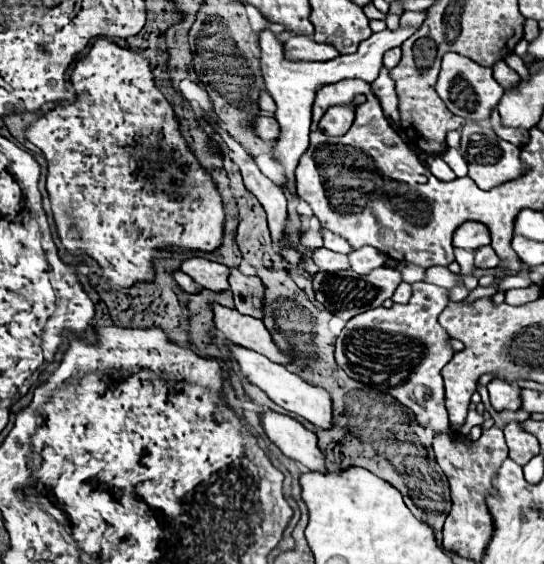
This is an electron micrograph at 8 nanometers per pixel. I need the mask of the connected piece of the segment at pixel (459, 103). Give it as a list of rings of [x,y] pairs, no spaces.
[[[445,53],[443,57],[443,65],[441,65],[441,73],[439,73],[439,81],[437,81],[437,93],[439,97],[445,101],[445,105],[459,117],[465,119],[487,119],[491,109],[499,103],[501,95],[505,93],[503,87],[493,79],[493,69],[491,67],[483,67],[477,61],[459,55],[459,53]]]

